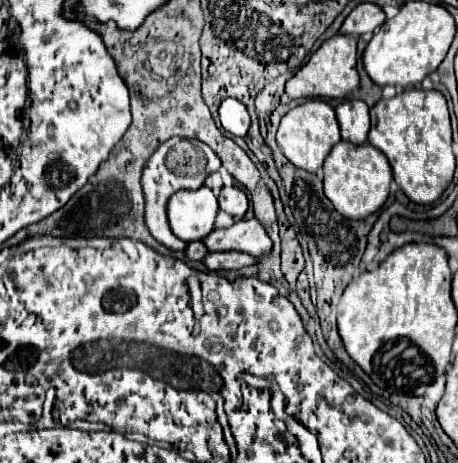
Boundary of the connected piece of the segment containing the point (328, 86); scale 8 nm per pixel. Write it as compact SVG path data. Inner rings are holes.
M335 34L333 38L325 40L317 52L311 54L307 64L303 64L293 78L285 84L285 94L289 98L347 98L359 86L357 74L357 42L351 36Z

